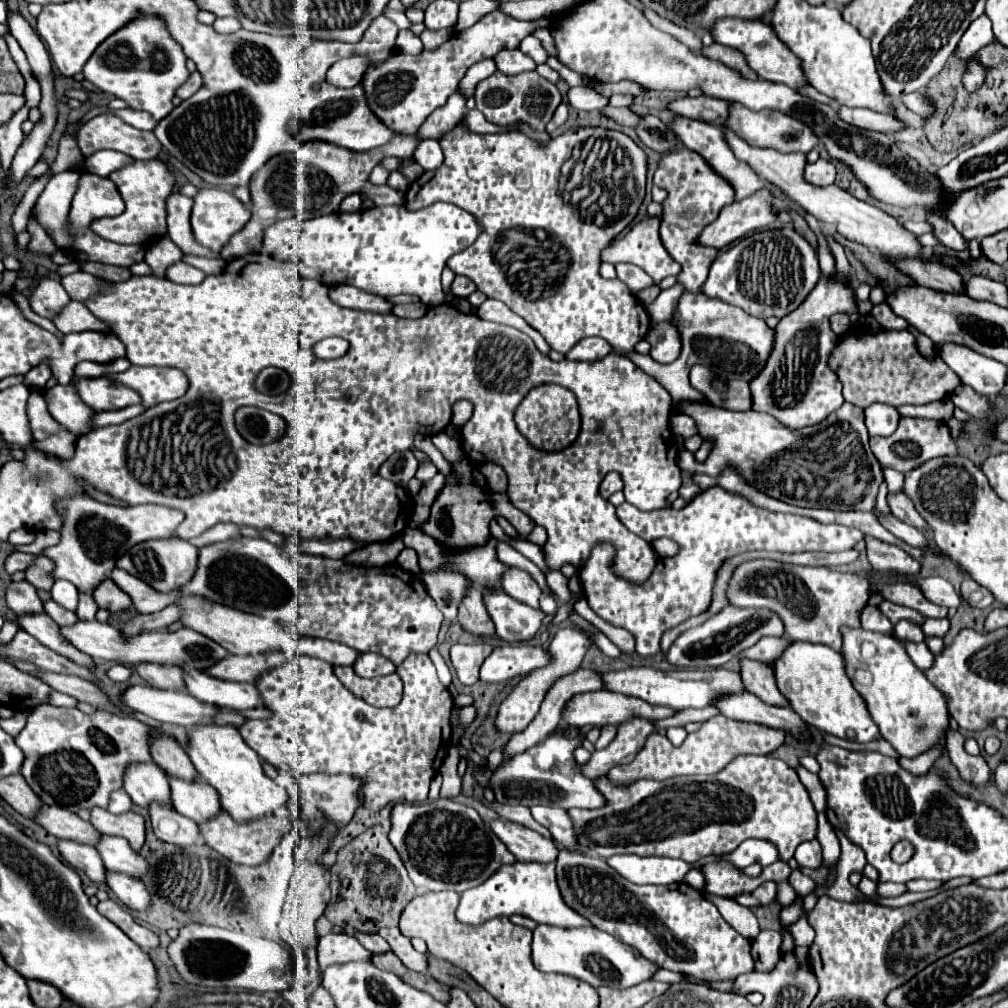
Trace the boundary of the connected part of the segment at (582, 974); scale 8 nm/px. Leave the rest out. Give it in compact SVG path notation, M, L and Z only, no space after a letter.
M537 925L533 931L531 941L531 959L539 971L545 973L563 973L577 977L593 987L607 985L613 989L627 989L641 981L651 979L651 975L657 971L653 963L647 959L641 959L633 947L625 947L625 943L613 939L609 933L599 931L597 927L549 927L549 925Z

